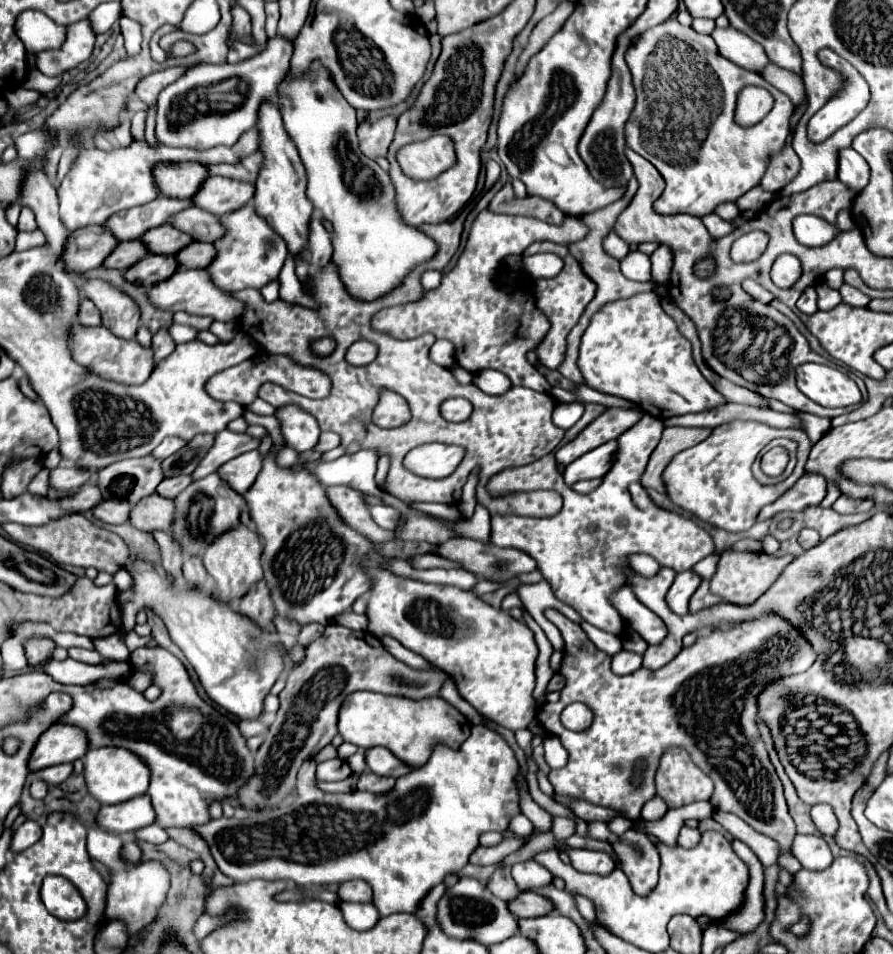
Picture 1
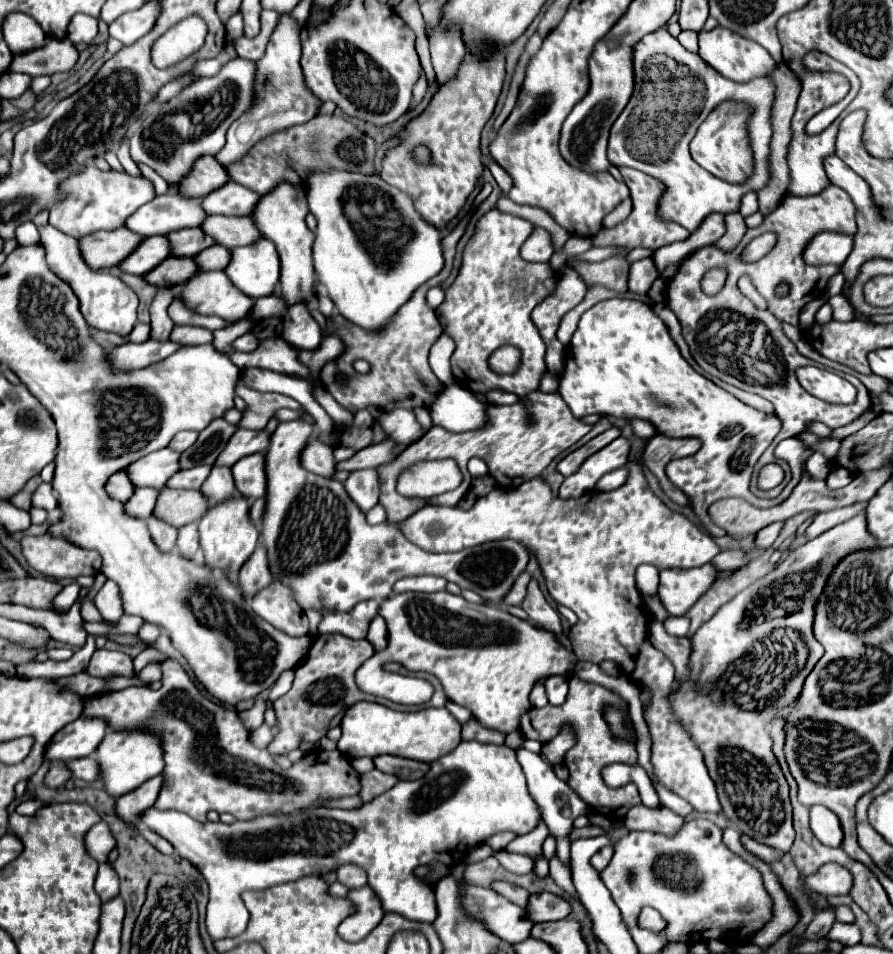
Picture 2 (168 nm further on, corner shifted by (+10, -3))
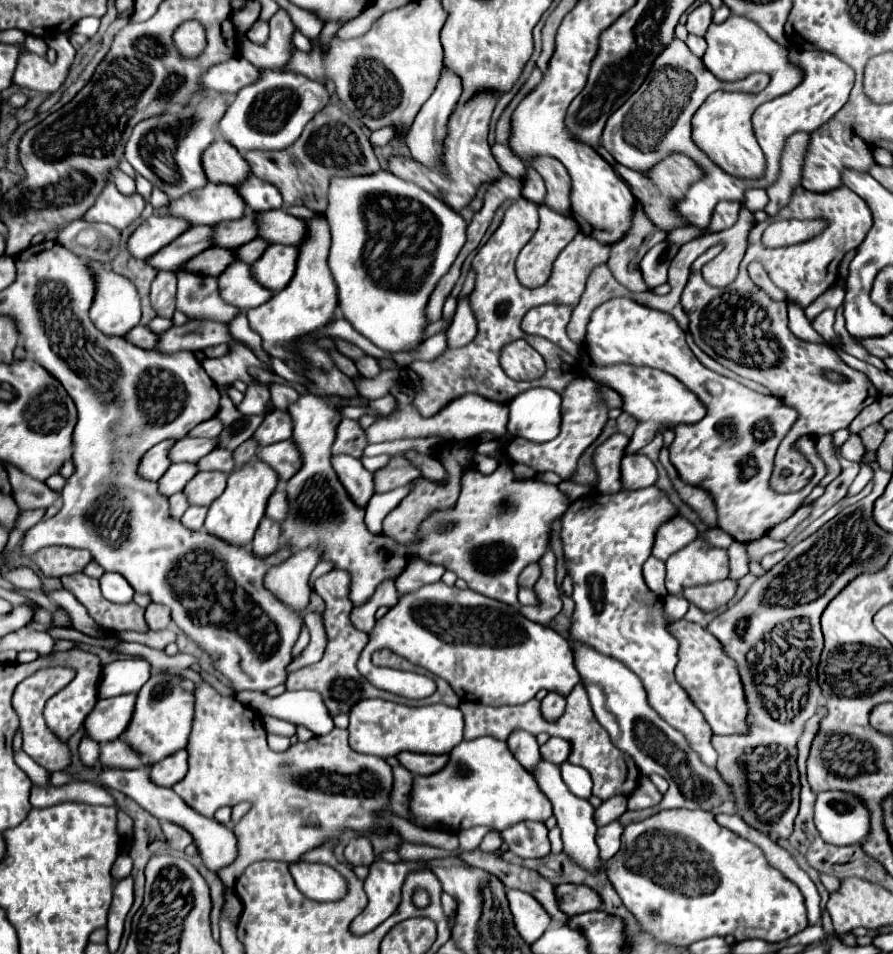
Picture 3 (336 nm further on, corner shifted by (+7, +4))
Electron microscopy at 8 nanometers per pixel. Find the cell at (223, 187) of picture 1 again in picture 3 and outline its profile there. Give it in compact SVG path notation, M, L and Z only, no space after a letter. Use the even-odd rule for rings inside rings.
M252 175L238 187L238 193L252 211L270 211L282 207L280 191L274 185L268 185L268 181L260 181Z

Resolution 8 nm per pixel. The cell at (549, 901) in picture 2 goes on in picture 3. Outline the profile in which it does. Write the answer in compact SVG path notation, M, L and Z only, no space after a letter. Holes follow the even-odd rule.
M568 885L568 901L562 901L562 893L558 891L556 893L560 897L560 909L564 913L568 913L570 917L572 915L580 915L580 913L586 913L586 911L596 911L596 909L602 909L600 905L600 895L594 891L594 889L588 889L586 885Z

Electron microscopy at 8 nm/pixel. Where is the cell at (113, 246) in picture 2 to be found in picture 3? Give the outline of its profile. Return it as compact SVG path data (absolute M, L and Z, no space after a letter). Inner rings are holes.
M152 215L132 233L128 239L128 251L138 259L148 259L190 227L192 225L188 225L188 221L178 217Z

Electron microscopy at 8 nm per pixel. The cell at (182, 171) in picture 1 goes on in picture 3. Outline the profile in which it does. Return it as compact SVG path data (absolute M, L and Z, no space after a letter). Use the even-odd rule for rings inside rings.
M216 139L202 155L202 165L208 181L240 185L250 173L244 157L224 139Z

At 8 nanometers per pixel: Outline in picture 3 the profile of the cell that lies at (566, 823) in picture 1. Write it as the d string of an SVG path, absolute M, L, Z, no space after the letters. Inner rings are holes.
M610 797L608 801L604 801L596 813L594 813L594 821L598 825L608 825L612 821L616 821L622 813L626 811L626 797Z

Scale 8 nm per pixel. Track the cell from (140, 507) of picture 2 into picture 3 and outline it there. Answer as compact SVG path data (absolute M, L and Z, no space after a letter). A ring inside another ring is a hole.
M174 463L164 477L158 481L160 485L160 493L164 493L166 497L170 497L172 493L178 493L184 489L184 485L198 473L200 469L196 469L196 463Z

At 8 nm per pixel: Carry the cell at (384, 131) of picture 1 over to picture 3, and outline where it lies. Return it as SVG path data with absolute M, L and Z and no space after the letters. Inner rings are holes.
M328 105L320 113L316 113L316 117L312 117L312 121L308 121L308 125L304 127L304 133L298 137L298 141L288 149L248 151L244 153L244 159L250 163L252 175L280 189L284 197L282 209L290 205L304 205L318 215L324 215L324 209L328 207L326 183L332 177L372 175L380 171L380 163L362 125L336 105Z

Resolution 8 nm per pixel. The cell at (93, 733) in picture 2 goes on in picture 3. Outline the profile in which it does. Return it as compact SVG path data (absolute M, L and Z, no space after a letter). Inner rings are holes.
M118 695L100 699L92 713L86 717L86 735L98 743L118 739L130 725L136 695Z

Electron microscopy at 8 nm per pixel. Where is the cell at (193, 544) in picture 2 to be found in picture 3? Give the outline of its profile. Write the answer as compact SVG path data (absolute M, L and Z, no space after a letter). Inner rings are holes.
M190 505L186 509L186 513L182 515L182 523L188 529L202 529L204 527L204 519L206 519L208 507L200 507L200 505Z

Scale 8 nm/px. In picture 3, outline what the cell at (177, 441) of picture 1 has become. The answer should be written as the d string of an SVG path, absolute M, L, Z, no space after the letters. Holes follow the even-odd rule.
M212 417L212 419L196 425L188 435L190 437L216 437L216 435L220 435L222 429L224 429L222 421L218 417Z

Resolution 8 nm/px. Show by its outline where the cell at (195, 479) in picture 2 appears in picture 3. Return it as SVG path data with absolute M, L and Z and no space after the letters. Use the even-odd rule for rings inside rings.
M216 449L216 451L208 453L206 457L202 457L198 461L198 467L200 467L200 471L224 471L224 473L232 473L234 471L232 451Z

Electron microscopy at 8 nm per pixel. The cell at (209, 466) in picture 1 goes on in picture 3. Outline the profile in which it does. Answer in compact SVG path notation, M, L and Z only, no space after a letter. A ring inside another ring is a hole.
M274 409L268 413L262 421L262 425L256 429L254 437L260 441L260 445L272 445L278 441L286 441L292 437L292 419L288 417L288 411Z

